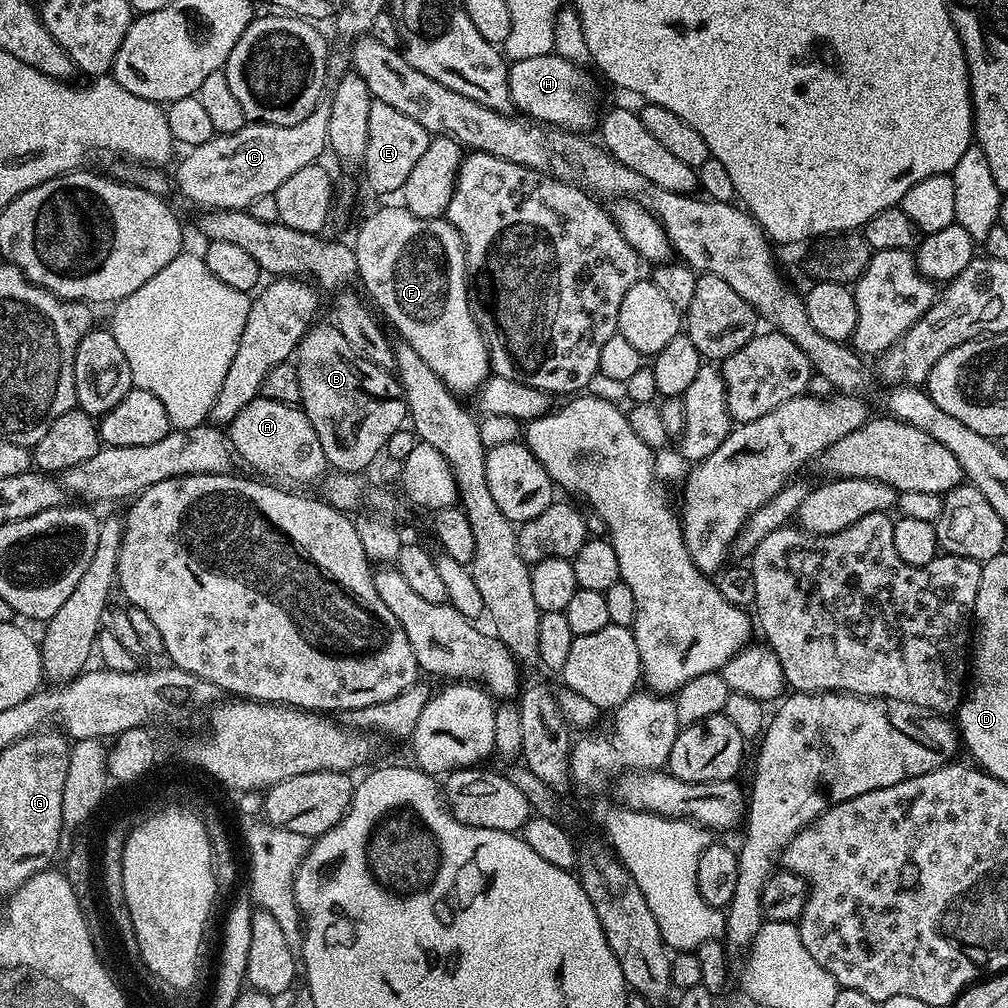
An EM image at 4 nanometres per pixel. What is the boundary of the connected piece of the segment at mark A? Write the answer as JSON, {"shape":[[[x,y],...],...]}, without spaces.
{"shape":[[[263,398],[252,400],[227,425],[226,435],[231,451],[249,468],[247,471],[277,486],[312,484],[329,467],[310,418],[306,418],[303,408],[294,404]]]}

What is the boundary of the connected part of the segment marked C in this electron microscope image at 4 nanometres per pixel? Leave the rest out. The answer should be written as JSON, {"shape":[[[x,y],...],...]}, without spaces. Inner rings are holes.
{"shape":[[[326,94],[318,106],[302,122],[294,126],[274,126],[258,122],[245,123],[242,130],[228,135],[216,134],[202,145],[191,147],[186,152],[175,176],[174,184],[188,200],[203,209],[238,209],[243,211],[260,197],[275,195],[275,192],[295,171],[317,163],[326,152],[331,95]]]}

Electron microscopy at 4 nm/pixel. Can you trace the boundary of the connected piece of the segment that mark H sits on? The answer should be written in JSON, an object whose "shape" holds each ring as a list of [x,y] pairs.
{"shape":[[[555,52],[513,61],[509,65],[508,85],[511,92],[511,105],[518,108],[521,115],[534,119],[545,126],[562,128],[577,134],[588,134],[598,124],[596,104],[594,102],[594,86],[588,73],[581,65],[575,65],[568,59],[560,57]]]}

